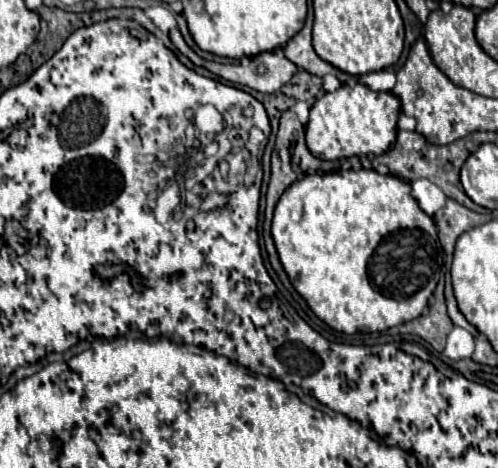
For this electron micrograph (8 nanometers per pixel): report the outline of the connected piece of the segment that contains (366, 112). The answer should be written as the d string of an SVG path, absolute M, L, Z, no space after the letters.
M364 84L340 86L336 92L324 94L310 108L310 120L306 124L306 142L310 152L322 160L338 160L360 154L382 154L398 132L400 100L392 92L374 92Z

